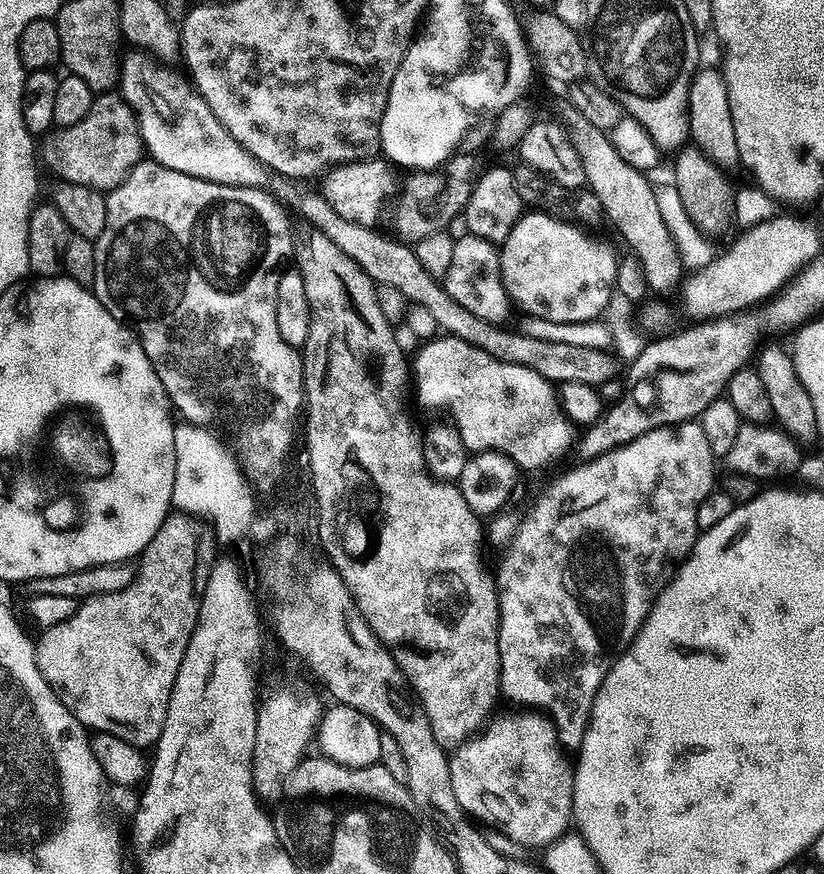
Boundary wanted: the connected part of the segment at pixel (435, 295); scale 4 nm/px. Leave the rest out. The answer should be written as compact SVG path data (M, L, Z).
M319 191L308 196L308 214L313 219L314 226L323 233L344 254L350 254L358 266L368 275L372 283L395 286L402 290L409 305L426 306L430 314L438 321L440 332L449 336L457 336L462 342L470 342L470 346L478 346L478 350L486 350L498 362L510 362L514 366L526 366L534 370L534 374L542 374L542 378L551 380L559 386L566 382L582 382L599 386L617 379L622 372L622 364L615 360L613 354L606 348L591 348L590 346L570 346L570 342L546 342L546 338L530 338L519 330L508 329L508 326L492 324L486 318L478 318L478 314L470 314L466 306L454 302L450 294L446 294L443 283L437 277L426 274L422 262L418 262L415 247L399 240L391 240L388 236L376 232L375 227L367 228L358 222L350 222L326 202Z

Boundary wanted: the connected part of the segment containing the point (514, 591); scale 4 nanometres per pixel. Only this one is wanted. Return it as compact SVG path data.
M688 420L685 424L669 424L666 428L655 428L634 438L634 442L623 444L621 448L610 450L587 462L577 463L577 468L562 473L533 502L528 517L517 526L516 533L513 534L512 541L509 542L508 549L504 552L504 561L500 564L500 572L498 568L500 691L505 697L509 696L510 699L518 703L515 705L529 706L547 713L556 726L561 744L567 749L579 749L590 718L590 710L594 706L594 698L598 694L598 686L602 686L602 678L606 678L616 657L628 647L628 643L638 634L638 630L643 626L658 593L676 575L676 569L692 552L697 535L702 528L700 507L703 506L704 499L711 494L712 483L716 480L716 464L718 464L717 457L713 456L710 442L706 442L706 434L702 434L702 426L696 420Z

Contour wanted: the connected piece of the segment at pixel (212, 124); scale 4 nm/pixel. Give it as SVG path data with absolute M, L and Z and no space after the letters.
M132 50L123 57L120 65L120 78L118 81L119 95L124 97L124 100L131 106L132 112L136 115L136 121L140 127L140 137L144 139L144 147L147 155L151 159L156 160L162 166L166 166L170 170L178 170L182 174L190 174L194 178L202 178L203 180L209 180L210 182L218 182L219 184L230 184L232 186L243 186L244 188L263 188L269 187L268 182L272 178L269 169L265 168L264 164L260 160L255 160L251 154L244 149L238 141L235 140L232 135L226 130L226 126L222 126L220 119L210 110L210 106L206 106L206 102L199 96L199 93L193 88L191 83L185 82L174 72L171 72L171 67L165 66L161 61L157 60L153 56L149 56L148 53L139 50Z

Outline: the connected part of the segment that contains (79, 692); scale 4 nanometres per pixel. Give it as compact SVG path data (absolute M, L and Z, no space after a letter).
M182 511L169 514L162 522L158 534L154 534L154 538L150 538L150 542L140 553L136 576L130 582L130 586L110 594L91 596L90 599L79 605L77 611L71 614L70 618L66 618L64 622L60 622L56 626L43 629L39 633L41 636L35 637L36 665L42 678L46 678L46 682L58 690L61 702L80 719L85 729L91 730L93 733L114 734L141 750L151 749L155 745L156 740L162 734L162 726L166 722L166 710L170 706L170 694L174 690L174 678L178 678L178 666L182 666L182 654L186 654L186 646L190 646L190 638L194 634L194 626L198 622L198 610L200 609L200 597L204 591L204 581L208 579L209 568L218 559L216 548L218 549L218 544L214 539L213 529L207 523L198 523L197 517Z

